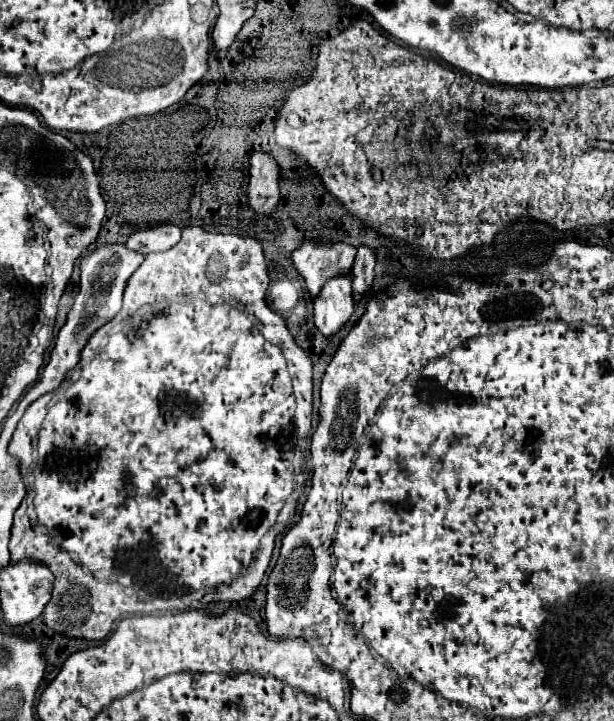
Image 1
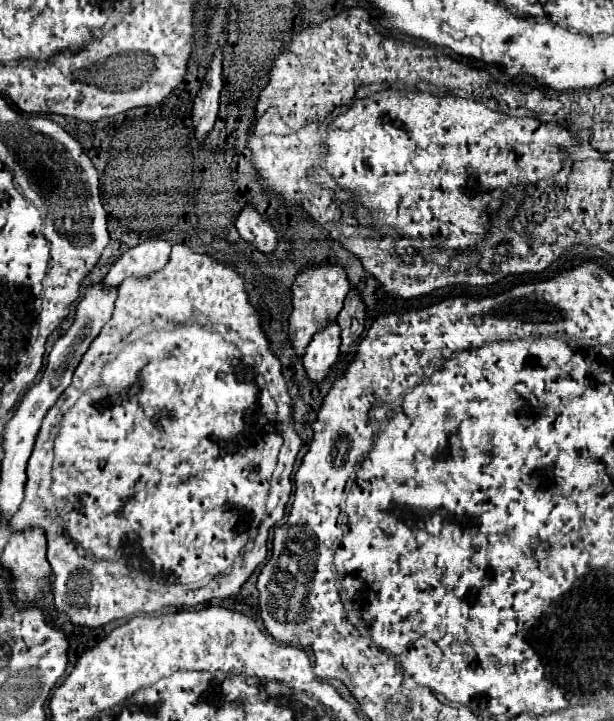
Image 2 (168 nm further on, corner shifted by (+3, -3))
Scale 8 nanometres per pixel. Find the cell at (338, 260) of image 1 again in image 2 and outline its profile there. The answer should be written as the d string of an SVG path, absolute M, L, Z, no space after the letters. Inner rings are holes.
M320 266L320 268L306 268L292 286L292 312L288 316L288 340L294 346L298 356L304 356L304 350L312 336L326 328L330 322L336 320L346 294L350 292L348 278L342 268L338 266Z

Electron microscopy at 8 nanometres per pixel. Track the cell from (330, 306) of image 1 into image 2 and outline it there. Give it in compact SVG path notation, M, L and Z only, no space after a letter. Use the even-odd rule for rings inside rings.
M336 322L328 324L324 330L320 330L312 338L302 362L304 362L304 370L310 378L310 382L314 386L322 384L328 378L330 368L336 364L336 360L340 356L338 348L340 348L340 328Z

